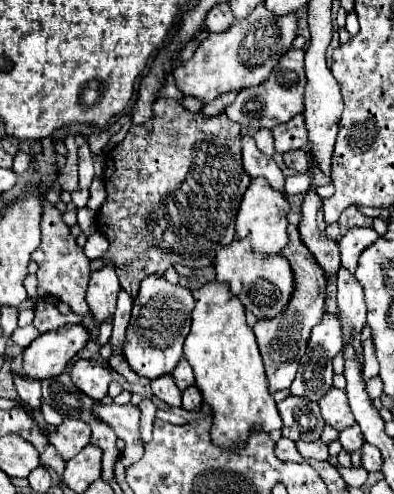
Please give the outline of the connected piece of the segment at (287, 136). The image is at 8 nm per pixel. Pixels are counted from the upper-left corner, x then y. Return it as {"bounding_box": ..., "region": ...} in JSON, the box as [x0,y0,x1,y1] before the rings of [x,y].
{"bounding_box":[272,114,308,153],"region":[[[298,114],[288,123],[276,125],[272,129],[276,153],[302,149],[308,151],[307,130],[303,114]]]}

